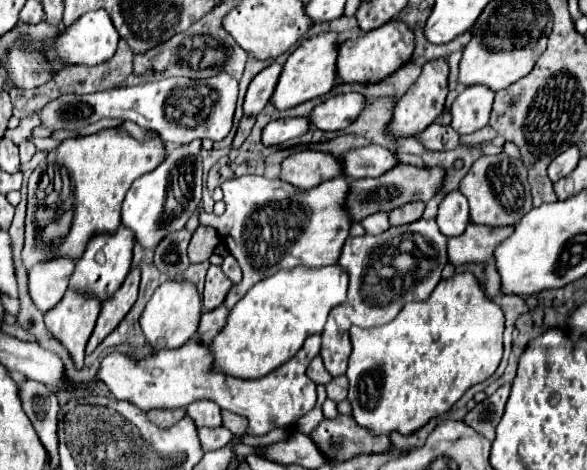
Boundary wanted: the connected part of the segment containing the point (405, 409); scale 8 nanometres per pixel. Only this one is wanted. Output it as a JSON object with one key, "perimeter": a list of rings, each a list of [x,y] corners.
{"perimeter":[[[454,275],[436,285],[428,301],[414,301],[404,305],[400,315],[388,325],[372,329],[350,329],[352,353],[346,377],[350,381],[348,401],[352,405],[354,421],[372,431],[372,435],[390,435],[392,431],[412,435],[424,427],[432,417],[452,409],[452,405],[476,383],[486,381],[502,359],[504,313],[480,289],[474,275]]]}

